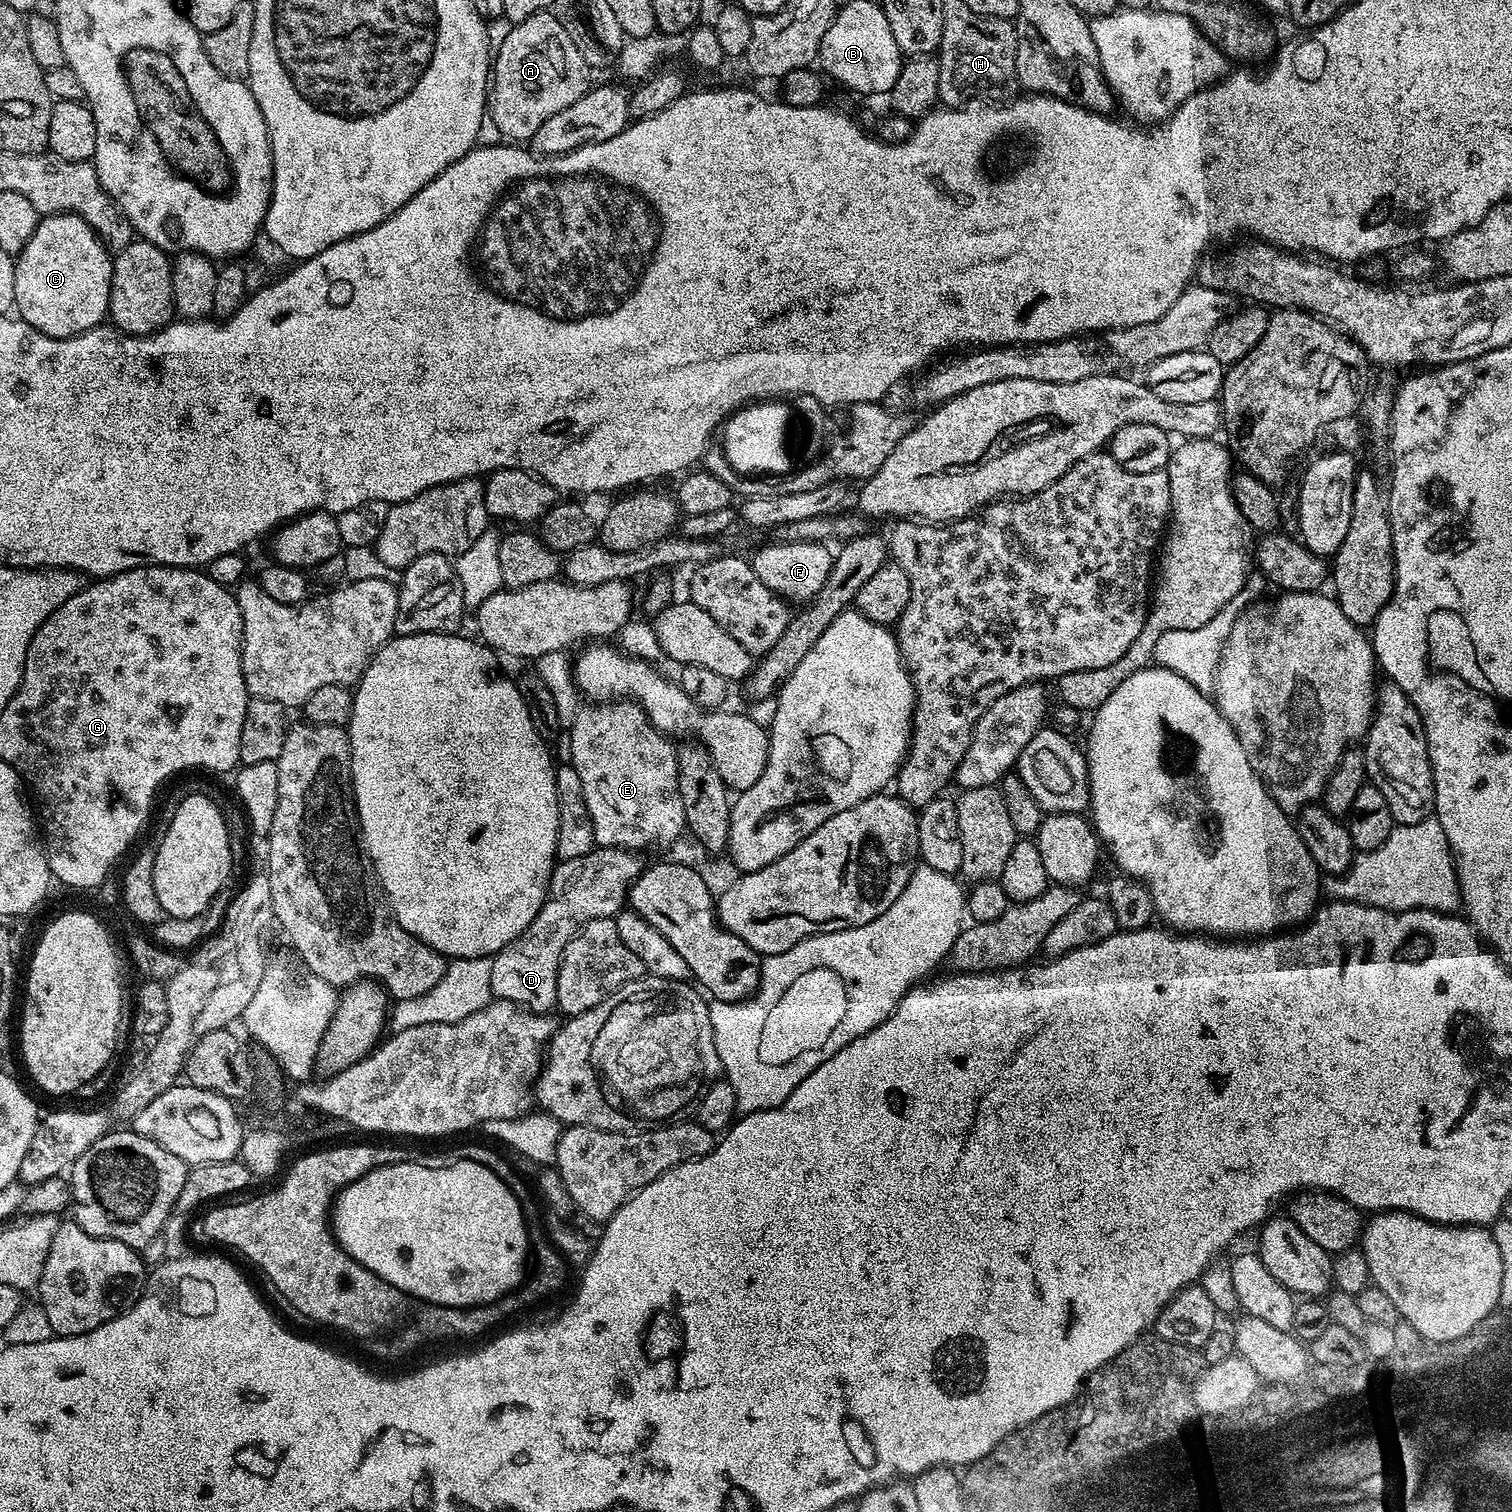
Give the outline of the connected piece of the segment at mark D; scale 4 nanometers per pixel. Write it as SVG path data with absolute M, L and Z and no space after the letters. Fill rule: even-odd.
M595 847L582 858L560 860L548 881L548 897L534 922L524 933L492 957L490 986L495 999L516 1004L535 1013L551 1013L556 1008L556 975L560 955L570 938L591 920L615 917L625 907L629 887L640 877L642 863L635 851L626 848Z

